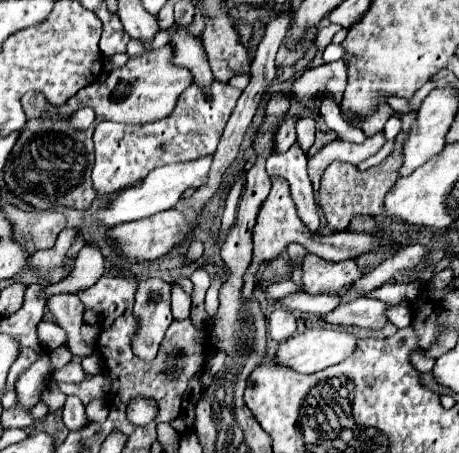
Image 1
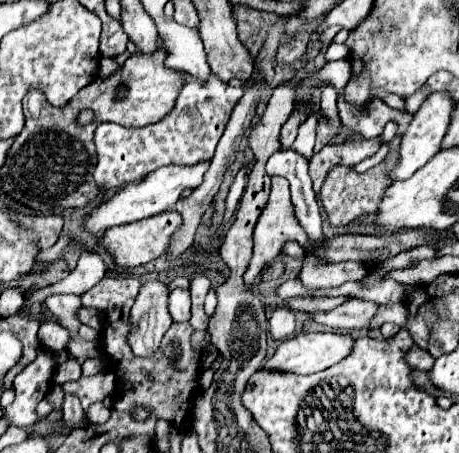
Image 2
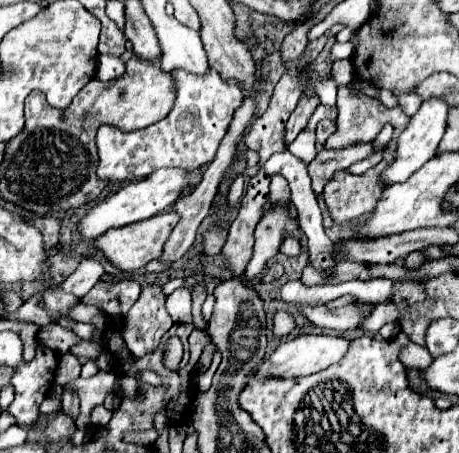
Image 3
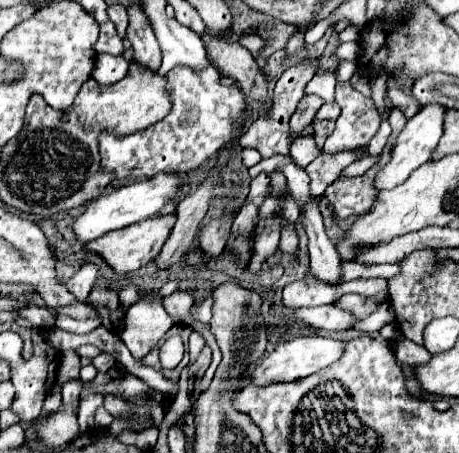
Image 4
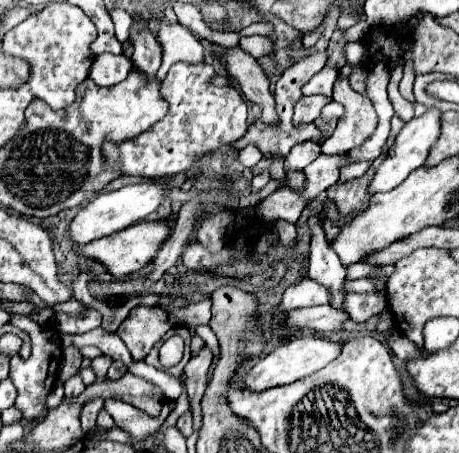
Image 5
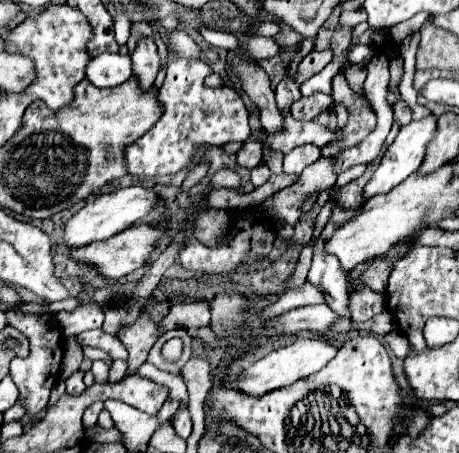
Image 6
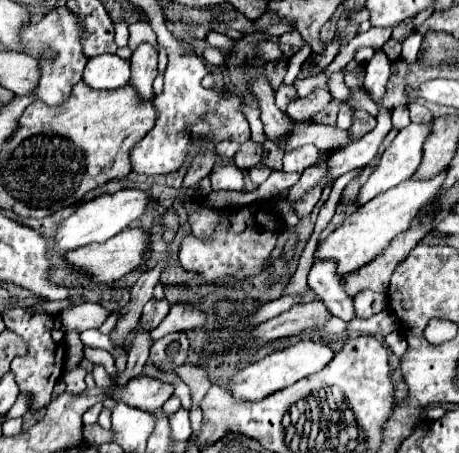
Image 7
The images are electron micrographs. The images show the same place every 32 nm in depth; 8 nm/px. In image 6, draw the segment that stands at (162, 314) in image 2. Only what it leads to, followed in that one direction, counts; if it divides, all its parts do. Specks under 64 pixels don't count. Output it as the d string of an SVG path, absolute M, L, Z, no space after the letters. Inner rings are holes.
M140 312L138 320L132 326L120 330L120 340L122 340L122 344L128 350L128 369L126 375L136 374L140 364L146 362L148 352L150 352L152 344L158 338L156 336L158 328L160 328L158 322L152 322L146 312Z

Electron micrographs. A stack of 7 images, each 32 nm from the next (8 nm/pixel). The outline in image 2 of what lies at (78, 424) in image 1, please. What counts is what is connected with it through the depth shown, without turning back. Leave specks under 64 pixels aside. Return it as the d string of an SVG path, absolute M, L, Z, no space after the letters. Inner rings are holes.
M66 394L64 396L64 404L62 404L62 412L64 412L64 420L66 420L66 424L70 428L78 428L80 426L82 418L84 418L84 412L82 412L78 396Z

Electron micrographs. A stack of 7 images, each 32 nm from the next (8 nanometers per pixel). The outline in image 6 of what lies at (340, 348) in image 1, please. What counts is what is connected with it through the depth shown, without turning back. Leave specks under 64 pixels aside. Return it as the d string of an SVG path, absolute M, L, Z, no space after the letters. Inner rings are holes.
M298 338L294 344L278 348L274 352L270 352L268 356L264 356L262 360L258 360L256 364L252 364L250 368L246 368L238 380L236 380L236 390L246 394L246 396L254 396L260 398L272 390L284 388L294 384L300 378L306 378L310 374L316 374L318 370L322 370L334 356L336 356L336 348L330 346L324 340L310 340L310 338Z

